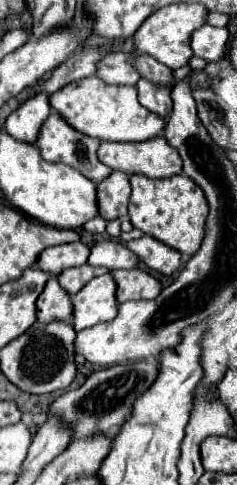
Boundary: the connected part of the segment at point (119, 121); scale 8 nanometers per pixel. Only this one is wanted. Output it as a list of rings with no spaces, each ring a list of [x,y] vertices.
[[[95,75],[69,83],[65,89],[53,93],[49,101],[71,127],[101,141],[145,141],[161,135],[165,129],[165,119],[157,117],[157,113],[149,113],[149,109],[137,101],[135,85],[107,85]]]

